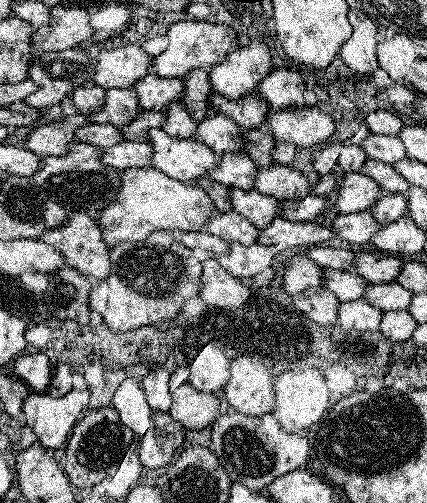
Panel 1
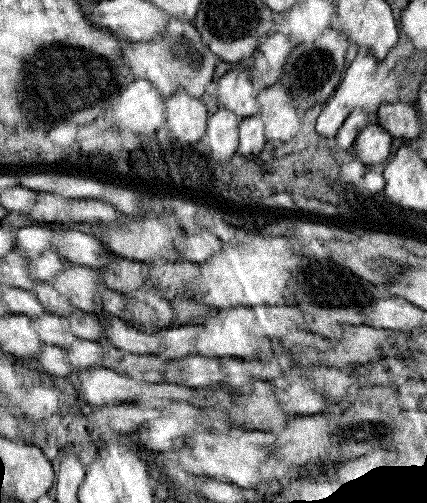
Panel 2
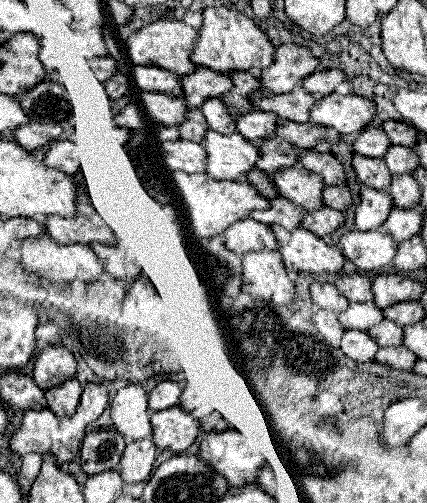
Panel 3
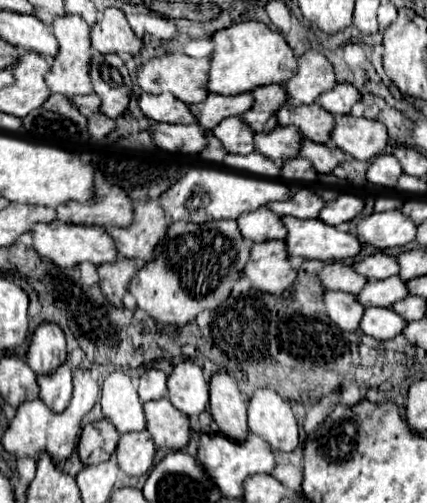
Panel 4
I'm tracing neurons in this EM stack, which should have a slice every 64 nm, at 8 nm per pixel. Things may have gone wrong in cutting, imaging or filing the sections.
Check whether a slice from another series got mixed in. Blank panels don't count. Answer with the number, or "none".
none

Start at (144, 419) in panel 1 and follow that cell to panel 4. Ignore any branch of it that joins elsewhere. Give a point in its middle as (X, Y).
(121, 404)

